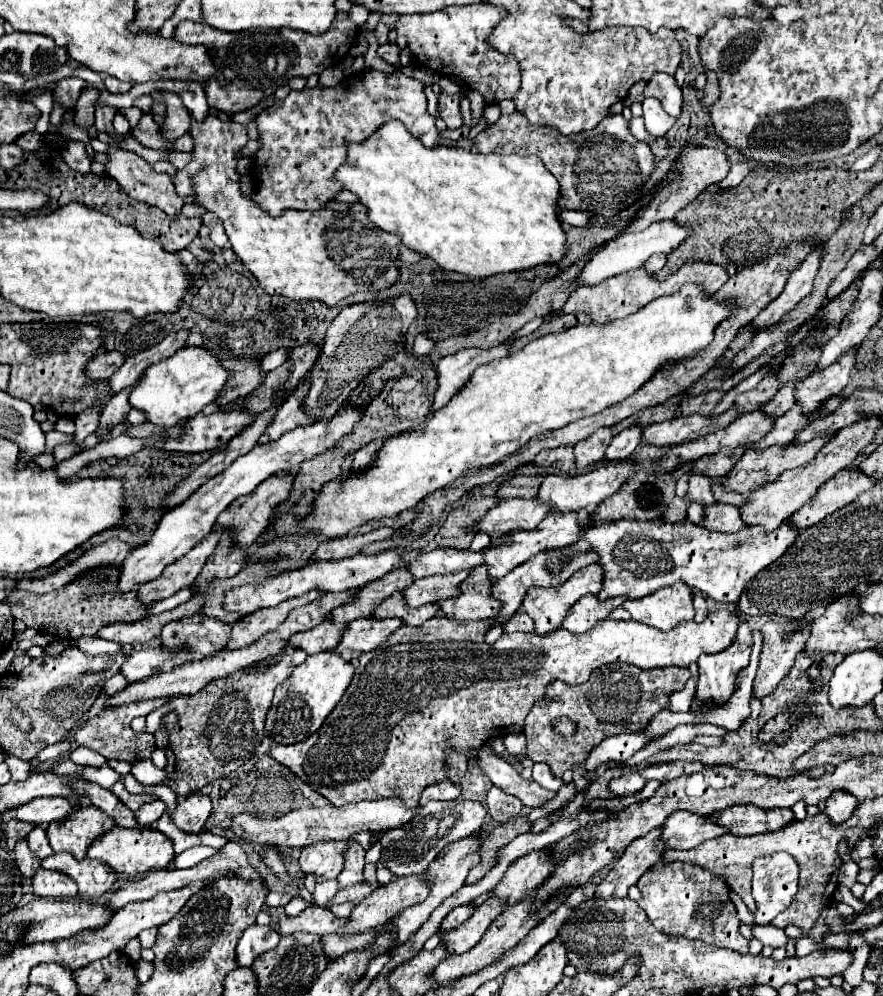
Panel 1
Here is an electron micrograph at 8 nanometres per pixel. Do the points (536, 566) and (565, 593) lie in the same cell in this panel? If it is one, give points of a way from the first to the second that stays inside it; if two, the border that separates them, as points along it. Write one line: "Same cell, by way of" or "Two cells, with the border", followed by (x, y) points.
Two cells, with the border (522, 610), (526, 592), (531, 587), (551, 588), (564, 584), (574, 572), (578, 572), (580, 568), (590, 565), (597, 560)

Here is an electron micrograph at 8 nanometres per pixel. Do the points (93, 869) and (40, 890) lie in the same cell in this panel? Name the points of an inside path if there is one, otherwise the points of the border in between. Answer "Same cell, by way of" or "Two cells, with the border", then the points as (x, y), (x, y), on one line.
Two cells, with the border (41, 867), (46, 870), (52, 869), (53, 871), (63, 872), (70, 876), (77, 884), (79, 893)

